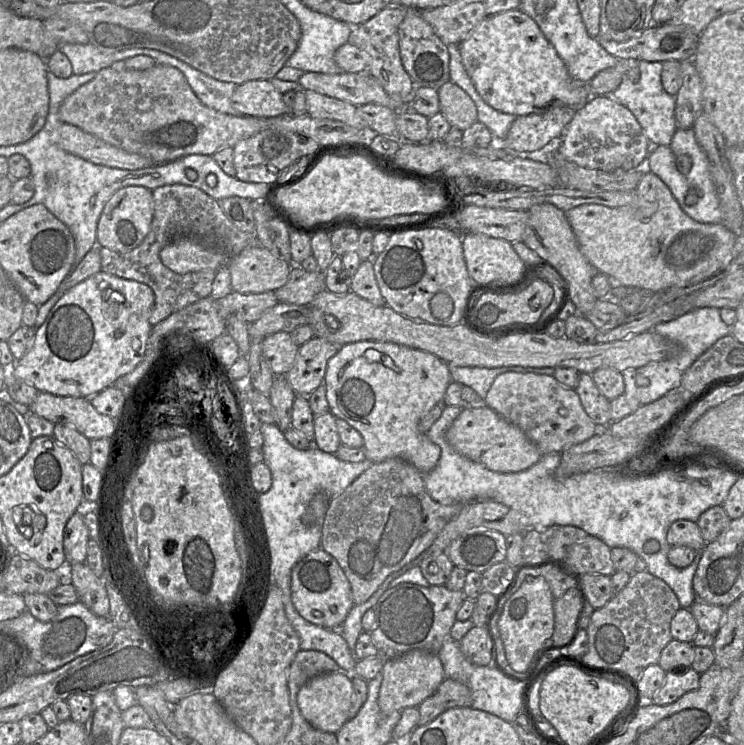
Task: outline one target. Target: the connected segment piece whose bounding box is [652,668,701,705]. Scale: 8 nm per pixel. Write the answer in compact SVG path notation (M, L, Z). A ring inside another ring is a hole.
M693 668L685 674L666 672L663 686L654 695L652 702L656 705L667 705L675 702L684 694L694 691L700 683L700 675Z

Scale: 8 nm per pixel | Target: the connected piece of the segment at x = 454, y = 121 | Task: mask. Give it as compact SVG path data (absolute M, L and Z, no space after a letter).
M448 81L437 92L440 112L452 127L464 131L478 121L477 107L461 87Z

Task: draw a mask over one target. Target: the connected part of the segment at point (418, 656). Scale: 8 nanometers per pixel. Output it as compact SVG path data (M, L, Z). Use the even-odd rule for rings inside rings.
M420 650L409 651L394 659L385 661L382 677L378 704L384 715L418 707L427 698L433 696L446 679L444 667L438 654Z

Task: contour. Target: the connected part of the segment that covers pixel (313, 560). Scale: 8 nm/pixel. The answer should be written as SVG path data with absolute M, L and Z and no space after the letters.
M321 547L300 559L291 572L291 599L297 612L312 624L340 631L354 606L351 586L337 560Z

